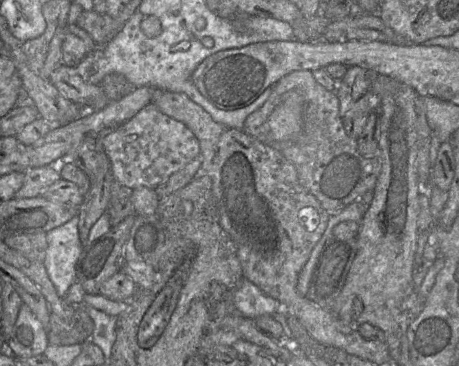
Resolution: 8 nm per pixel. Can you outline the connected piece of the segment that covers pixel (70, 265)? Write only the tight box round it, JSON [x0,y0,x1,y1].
[43,215,84,298]

